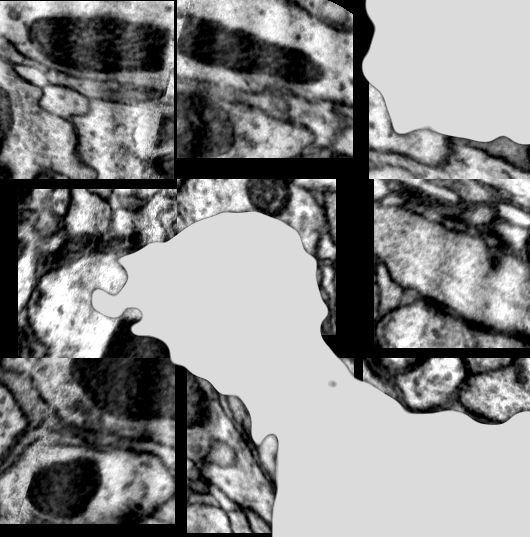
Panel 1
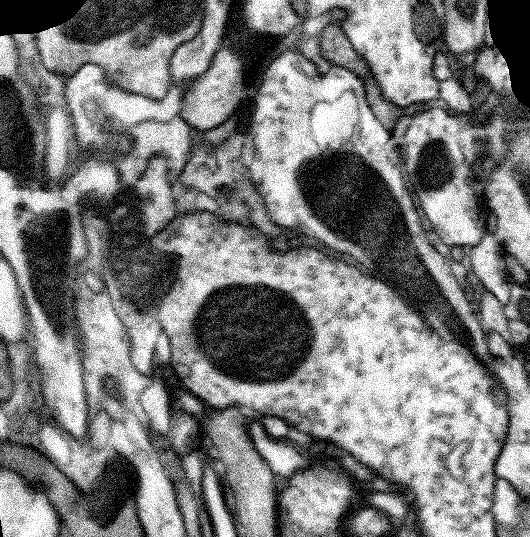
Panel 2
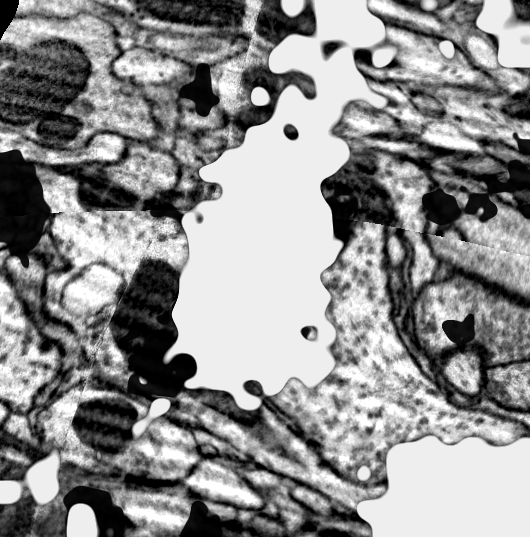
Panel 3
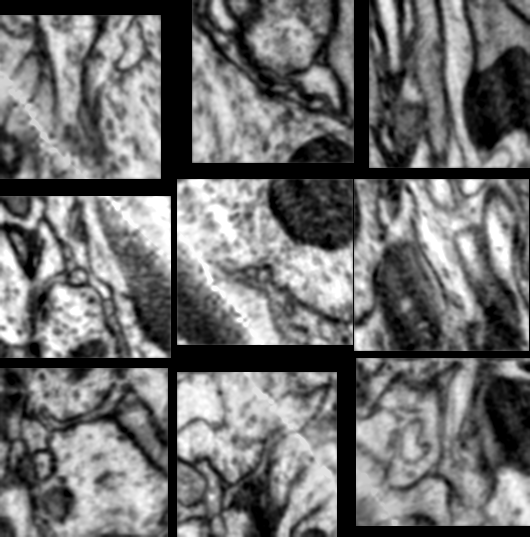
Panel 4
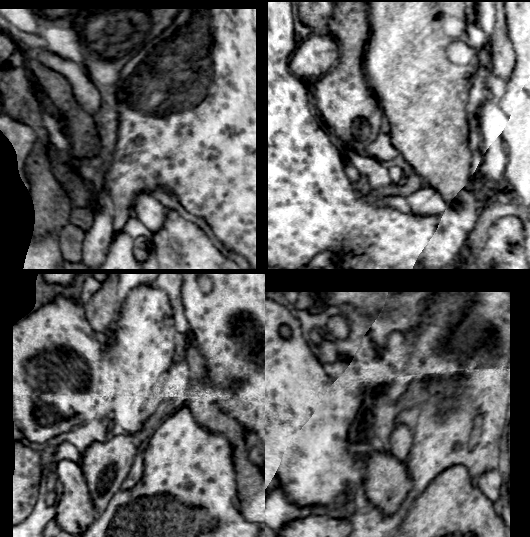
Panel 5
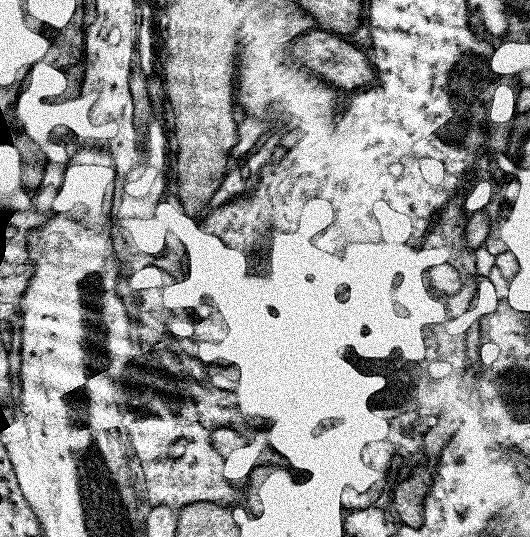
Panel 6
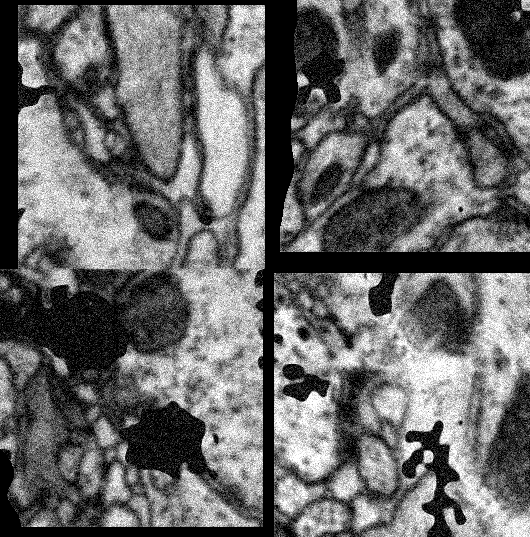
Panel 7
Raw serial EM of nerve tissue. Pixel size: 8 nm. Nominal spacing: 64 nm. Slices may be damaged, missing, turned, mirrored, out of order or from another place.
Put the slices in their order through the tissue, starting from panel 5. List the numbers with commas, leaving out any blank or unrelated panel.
5, 7, 6, 1, 3, 2, 4

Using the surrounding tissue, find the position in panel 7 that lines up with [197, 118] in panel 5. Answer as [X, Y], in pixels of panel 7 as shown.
[180, 354]

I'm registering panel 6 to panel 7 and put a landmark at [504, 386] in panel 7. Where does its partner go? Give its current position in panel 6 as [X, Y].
[110, 458]

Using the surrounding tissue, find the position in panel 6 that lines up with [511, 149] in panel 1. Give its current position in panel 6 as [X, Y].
[73, 91]

